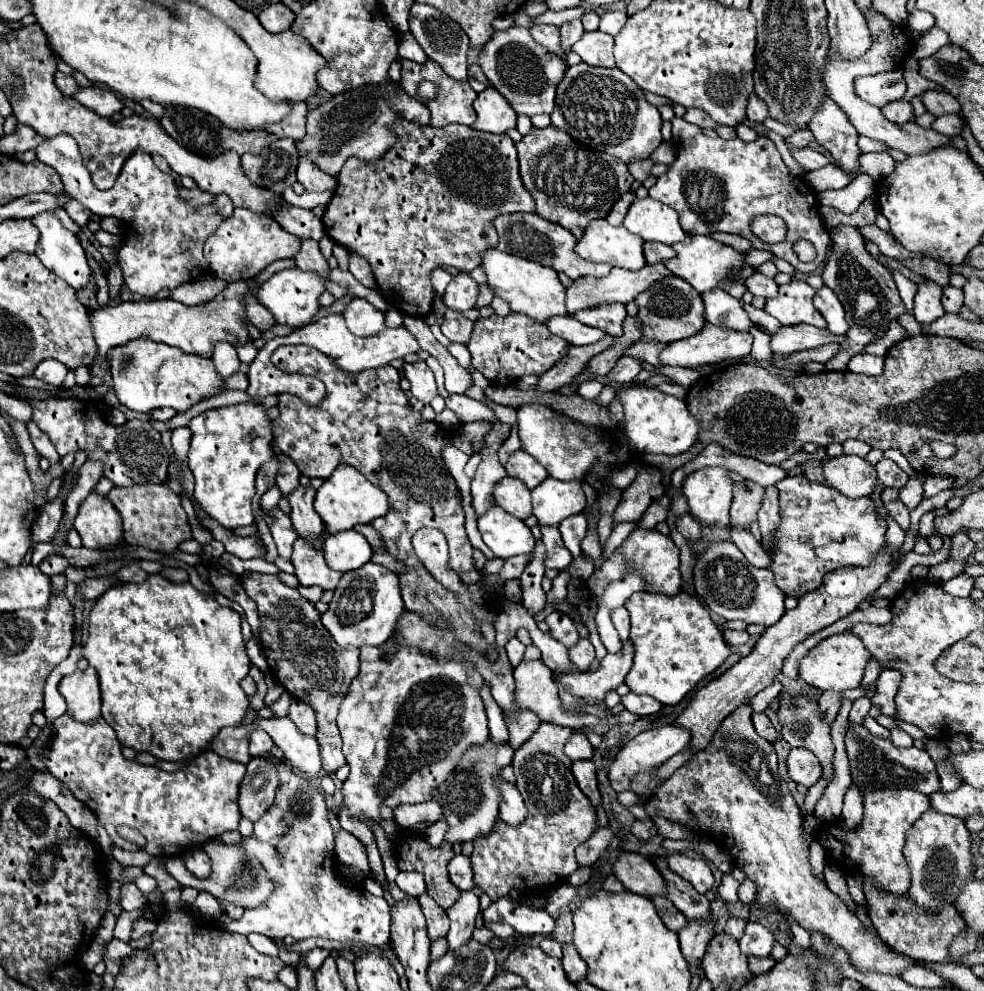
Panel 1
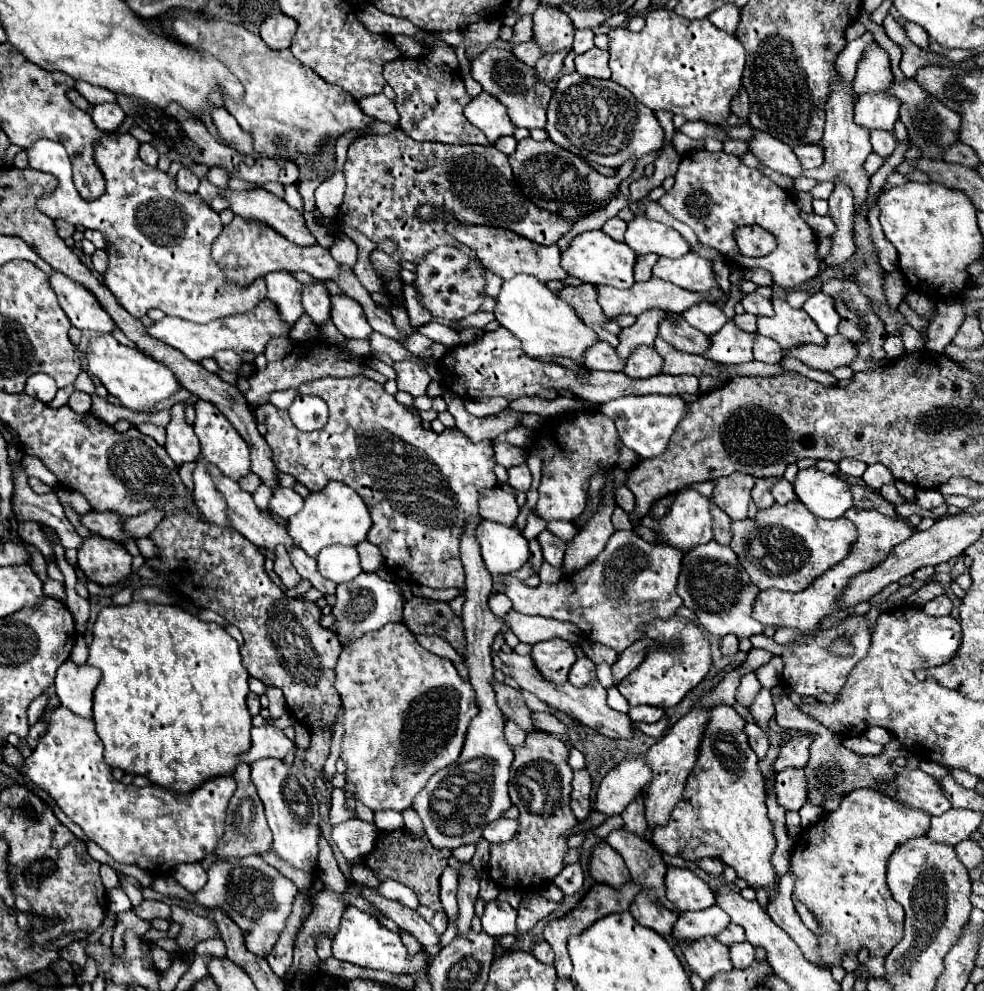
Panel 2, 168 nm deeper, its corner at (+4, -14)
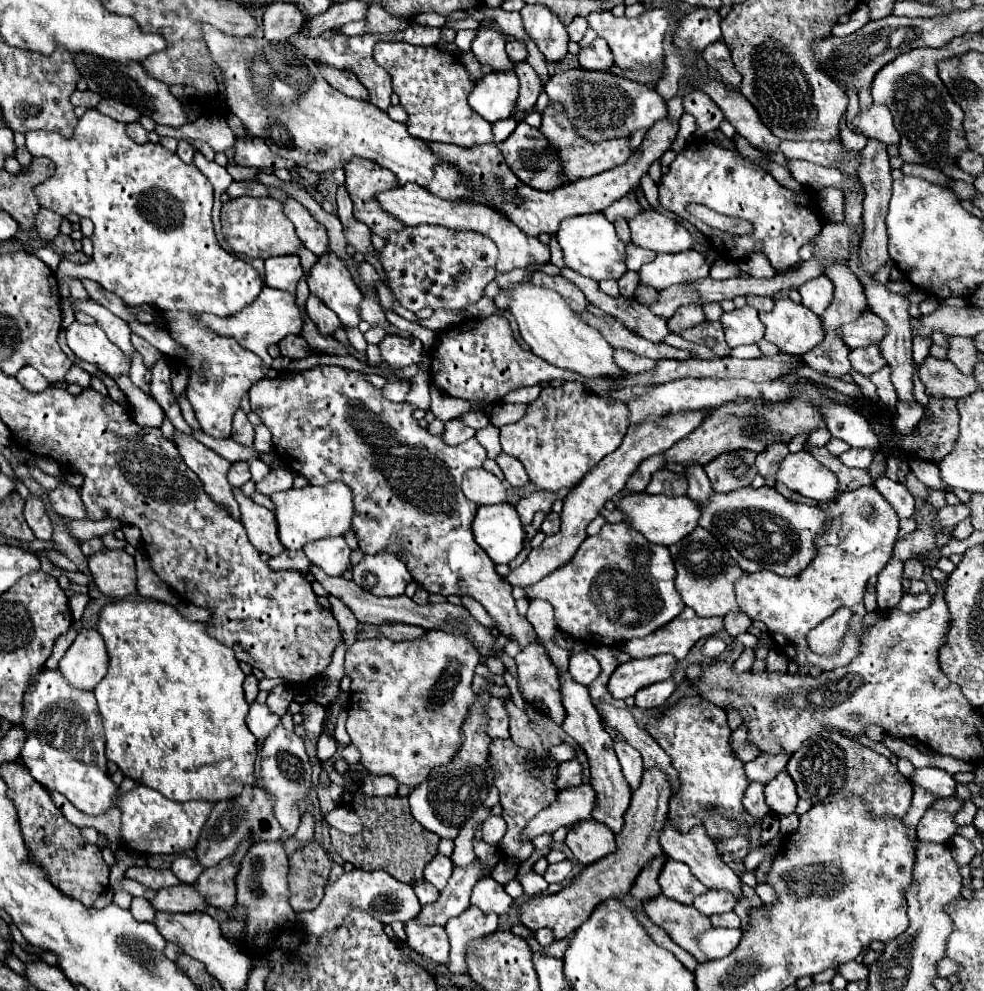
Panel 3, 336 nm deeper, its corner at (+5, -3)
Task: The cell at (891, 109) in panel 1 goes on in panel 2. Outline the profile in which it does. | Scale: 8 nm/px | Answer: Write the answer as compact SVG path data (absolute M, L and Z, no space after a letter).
M871 130L871 144L873 144L873 152L879 154L881 158L889 158L897 146L893 134L883 130Z

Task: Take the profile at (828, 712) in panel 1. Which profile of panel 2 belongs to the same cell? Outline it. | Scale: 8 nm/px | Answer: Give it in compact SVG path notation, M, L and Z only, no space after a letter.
M797 736L791 738L781 746L781 752L773 764L775 772L781 772L785 768L803 768L809 758L809 746L811 738L809 736Z

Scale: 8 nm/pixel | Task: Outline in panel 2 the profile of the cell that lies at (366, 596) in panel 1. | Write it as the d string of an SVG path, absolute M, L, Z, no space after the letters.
M359 574L355 580L337 586L337 604L333 606L333 614L337 618L335 634L345 644L363 636L369 630L383 628L389 622L401 622L403 612L403 594L397 582L387 582L377 574Z

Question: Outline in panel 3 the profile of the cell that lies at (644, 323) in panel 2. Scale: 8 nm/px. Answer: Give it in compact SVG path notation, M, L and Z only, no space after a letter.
M672 285L668 289L662 289L658 293L658 299L652 305L648 305L648 309L654 311L654 315L658 317L670 319L678 307L688 303L700 303L698 297L694 297L694 291L686 289L684 285Z

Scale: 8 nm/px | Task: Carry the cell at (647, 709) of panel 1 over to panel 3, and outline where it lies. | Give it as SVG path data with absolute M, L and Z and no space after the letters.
M674 679L670 681L664 681L664 683L658 683L658 685L650 685L646 689L640 689L636 693L636 707L640 709L654 709L654 707L660 707L662 703L668 701L668 697L672 695L674 691Z

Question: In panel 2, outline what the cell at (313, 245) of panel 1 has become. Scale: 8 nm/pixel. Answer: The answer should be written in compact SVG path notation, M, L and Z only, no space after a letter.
M321 282L303 288L303 310L315 326L323 326L329 320L329 312L331 312L329 292Z

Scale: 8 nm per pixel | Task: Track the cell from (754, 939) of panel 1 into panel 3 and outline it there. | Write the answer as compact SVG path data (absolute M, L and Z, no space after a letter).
M712 927L710 931L706 931L706 935L700 937L700 945L702 945L702 951L710 959L720 959L720 957L730 955L738 947L740 939L742 939L740 929L716 929L716 927Z

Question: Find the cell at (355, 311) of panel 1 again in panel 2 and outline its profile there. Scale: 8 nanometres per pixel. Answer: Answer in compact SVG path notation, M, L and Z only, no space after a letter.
M343 294L331 296L331 320L345 338L369 338L373 332L363 308Z

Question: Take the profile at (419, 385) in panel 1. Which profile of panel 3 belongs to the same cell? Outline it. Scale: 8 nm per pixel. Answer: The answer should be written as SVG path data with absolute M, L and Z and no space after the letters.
M386 335L378 347L380 347L382 359L392 369L404 369L412 363L420 363L420 359L426 353L420 339L404 339L398 335Z

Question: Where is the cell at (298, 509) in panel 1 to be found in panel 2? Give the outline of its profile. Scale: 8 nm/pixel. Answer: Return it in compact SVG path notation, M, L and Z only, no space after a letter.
M275 488L273 490L273 496L269 500L269 510L275 516L289 520L301 508L303 508L303 498L299 494L295 494L293 488Z

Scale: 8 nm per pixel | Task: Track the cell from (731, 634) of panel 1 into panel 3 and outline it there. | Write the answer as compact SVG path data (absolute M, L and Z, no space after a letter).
M730 613L730 617L724 617L724 629L730 637L736 637L738 633L744 633L752 625L752 619L744 613Z

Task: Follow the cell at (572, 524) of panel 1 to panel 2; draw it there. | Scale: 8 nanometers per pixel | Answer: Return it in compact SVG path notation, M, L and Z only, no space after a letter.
M555 520L551 524L547 524L547 530L551 530L557 538L561 538L563 542L571 542L573 536L575 536L575 528L571 522L565 522L565 520Z

